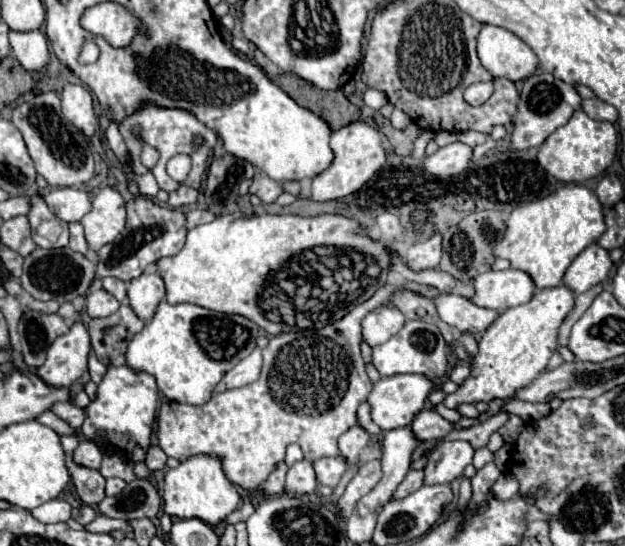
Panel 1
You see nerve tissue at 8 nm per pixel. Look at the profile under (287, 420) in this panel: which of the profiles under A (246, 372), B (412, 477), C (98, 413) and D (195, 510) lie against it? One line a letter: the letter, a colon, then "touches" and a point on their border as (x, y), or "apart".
A: touches (245, 384)
B: apart
C: touches (156, 413)
D: touches (222, 464)

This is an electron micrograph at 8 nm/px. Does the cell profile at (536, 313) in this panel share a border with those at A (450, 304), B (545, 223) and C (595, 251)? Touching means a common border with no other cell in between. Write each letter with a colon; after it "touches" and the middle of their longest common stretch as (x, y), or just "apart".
A: touches (490, 325)
B: touches (548, 286)
C: touches (569, 286)

